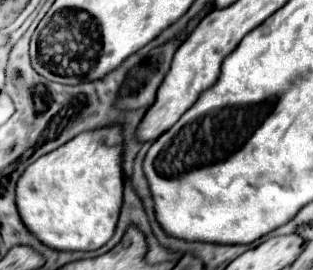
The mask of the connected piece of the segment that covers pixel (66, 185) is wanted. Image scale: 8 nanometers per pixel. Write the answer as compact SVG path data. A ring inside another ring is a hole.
M104 127L80 133L28 165L16 183L16 207L26 229L56 251L96 251L106 245L122 207L120 157L120 127Z

